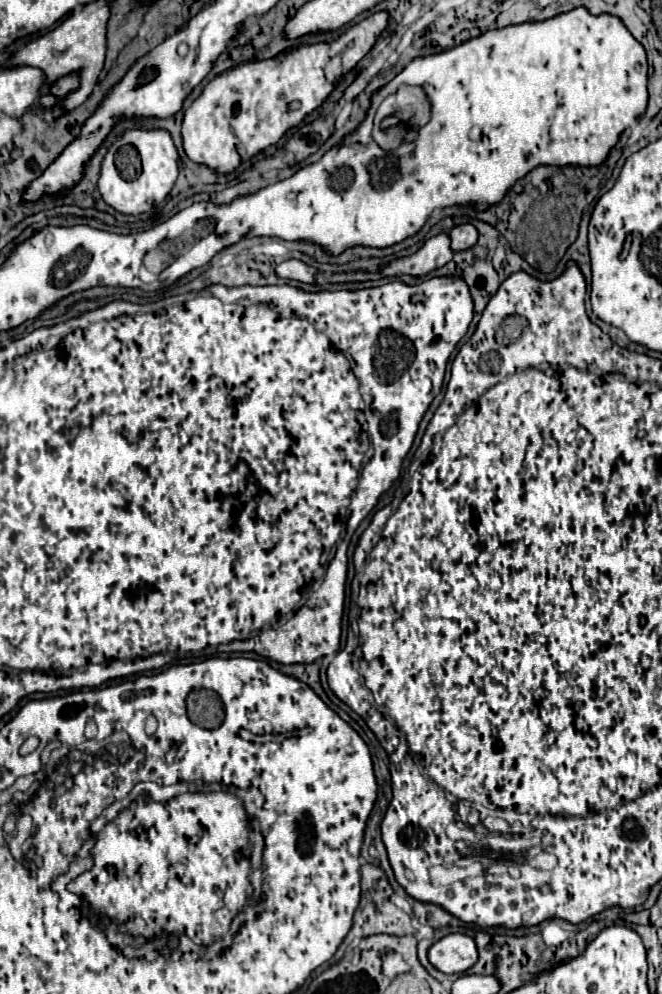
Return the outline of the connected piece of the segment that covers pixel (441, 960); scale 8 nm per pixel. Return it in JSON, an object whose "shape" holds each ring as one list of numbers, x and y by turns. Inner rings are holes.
{"shape":[[453,932,437,940,429,950,427,950,429,962,445,974,463,974,469,970,475,960,477,960,477,948,473,938]]}

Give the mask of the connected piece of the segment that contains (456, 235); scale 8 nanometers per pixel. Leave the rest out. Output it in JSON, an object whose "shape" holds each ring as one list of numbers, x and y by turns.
{"shape":[[465,222,465,224,457,224,449,232,449,236,451,236,451,248,453,248,453,252,459,252,459,250,467,250,467,248,475,246,475,240,477,240,479,234,477,234,477,228,473,224]]}

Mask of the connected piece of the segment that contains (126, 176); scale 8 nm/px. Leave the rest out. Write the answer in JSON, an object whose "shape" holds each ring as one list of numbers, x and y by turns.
{"shape":[[123,130,109,146,99,174,99,192,103,200,123,214,141,214,163,202,177,180,179,154,167,130]]}

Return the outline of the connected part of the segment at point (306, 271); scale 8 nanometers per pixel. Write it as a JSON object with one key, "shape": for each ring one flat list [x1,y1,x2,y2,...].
{"shape":[[291,258,291,260,285,260,285,262,281,262,277,268,275,268,275,272,277,272,277,276,281,276,281,278,289,278,289,280,297,280,297,282,313,282,313,274,317,276,317,268,313,268,313,266,307,266,305,262,301,262,301,260,295,260,295,258]]}

